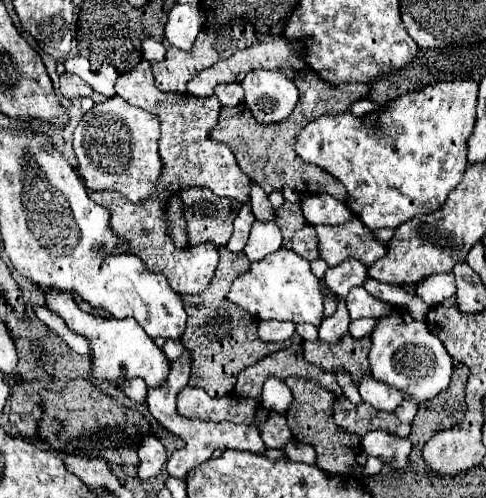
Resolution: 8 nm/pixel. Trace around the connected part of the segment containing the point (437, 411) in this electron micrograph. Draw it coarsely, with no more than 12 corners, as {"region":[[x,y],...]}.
{"region":[[469,368],[449,388],[419,406],[409,440],[421,446],[463,420]]}

